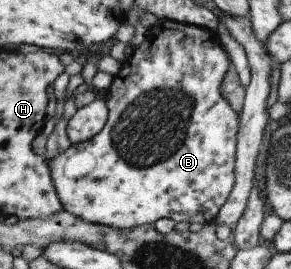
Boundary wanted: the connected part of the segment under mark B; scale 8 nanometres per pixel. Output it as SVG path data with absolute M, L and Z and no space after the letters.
M163 19L155 26L148 28L144 39L139 46L135 46L126 61L121 62L121 67L116 75L112 76L111 83L103 99L107 109L106 122L103 129L96 133L91 139L81 143L70 143L69 147L55 155L53 159L44 159L47 166L57 199L65 211L73 214L83 221L109 226L115 229L131 229L135 226L152 225L154 221L161 218L171 218L175 223L185 221L187 223L207 224L212 222L219 208L229 197L233 183L235 183L235 141L239 131L239 114L235 113L227 100L221 96L221 81L227 73L229 59L227 54L217 43L215 33L211 30L201 29L189 24L183 24L171 19Z

